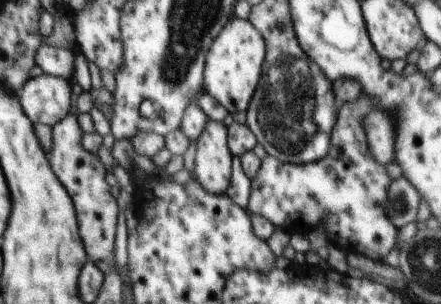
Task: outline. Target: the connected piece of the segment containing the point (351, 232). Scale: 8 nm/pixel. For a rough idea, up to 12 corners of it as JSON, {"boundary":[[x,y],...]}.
{"boundary":[[370,94],[338,109],[322,161],[270,155],[248,215],[383,261],[399,229],[394,180],[362,127]]}

